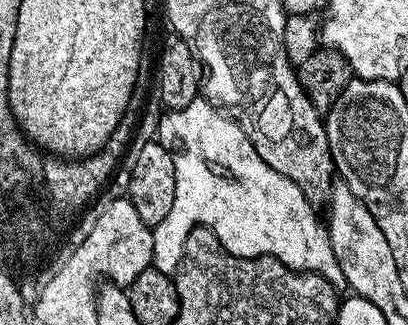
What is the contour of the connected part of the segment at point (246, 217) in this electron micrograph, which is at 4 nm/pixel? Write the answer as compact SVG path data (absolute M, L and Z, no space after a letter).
M207 99L192 101L186 107L173 109L161 116L158 140L160 145L166 147L166 151L174 159L174 207L170 207L170 215L166 215L166 219L162 219L160 225L151 226L152 238L154 239L151 268L169 275L175 274L176 270L180 268L180 260L186 251L188 236L198 227L203 227L205 229L212 229L216 238L220 240L221 245L234 257L277 257L288 269L297 269L300 273L317 273L337 287L345 284L344 267L340 264L340 258L332 246L332 238L329 234L327 224L322 220L321 214L320 217L316 214L319 213L317 206L306 199L306 195L300 190L298 183L294 183L290 179L286 179L286 175L274 171L274 167L270 167L262 159L262 155L258 155L258 151L254 151L250 139L244 134L244 128L229 116L227 112L221 111L213 102Z

